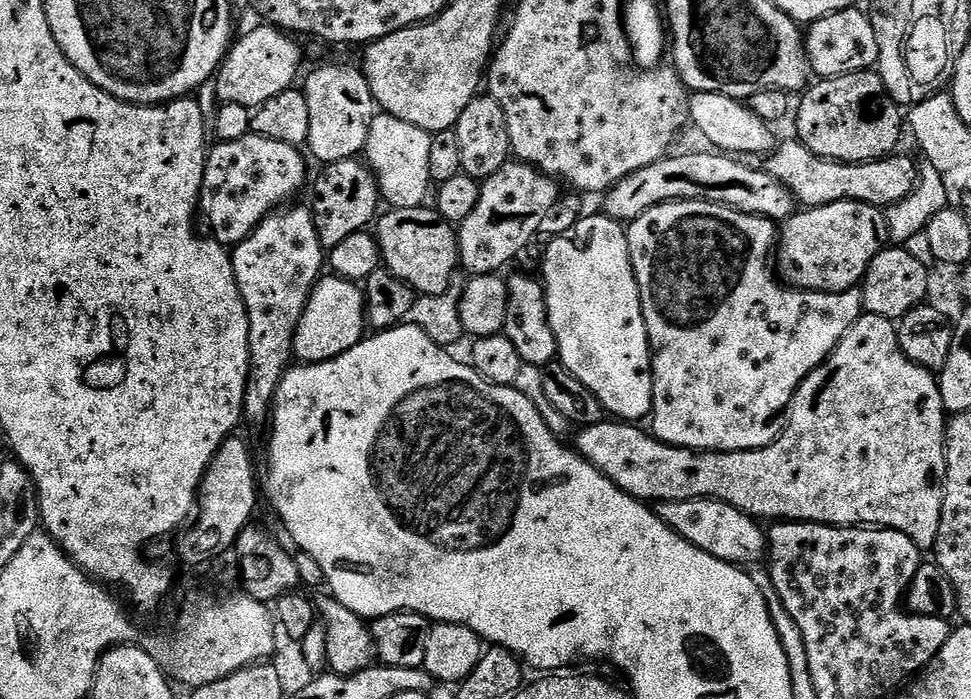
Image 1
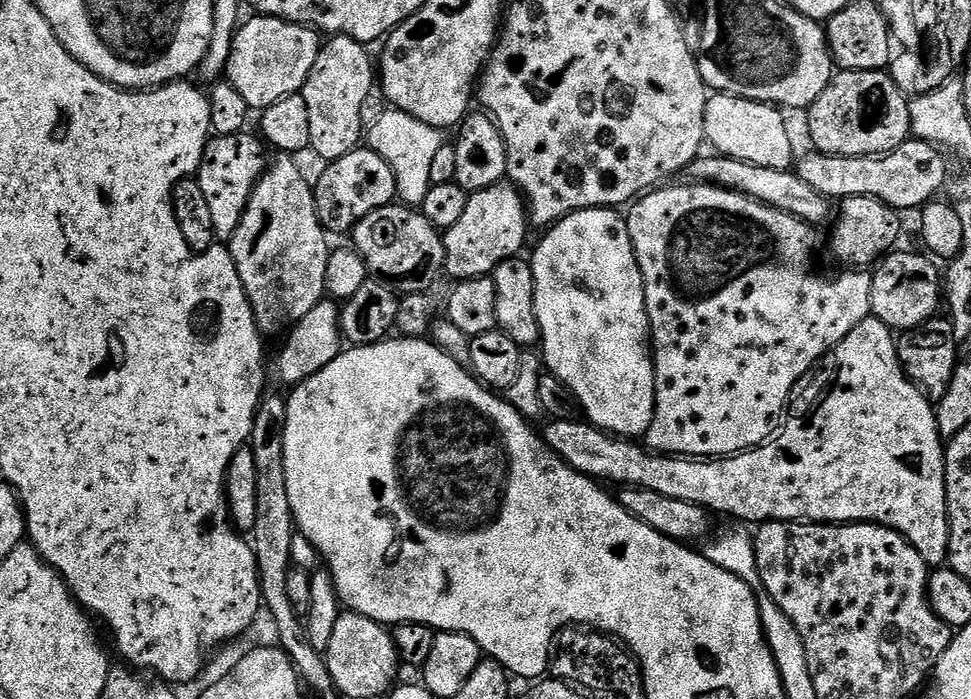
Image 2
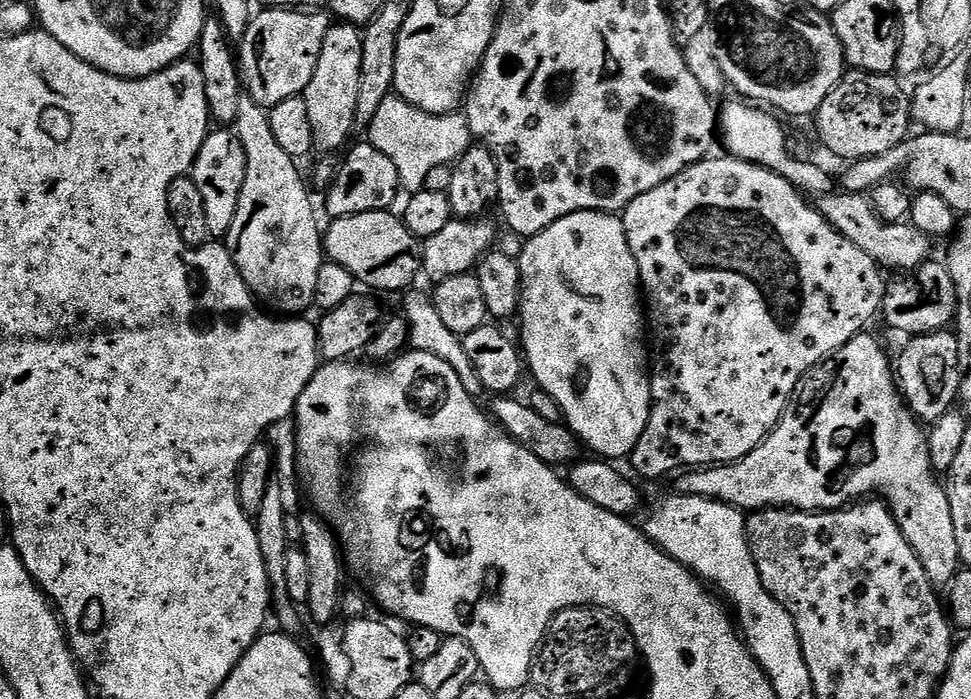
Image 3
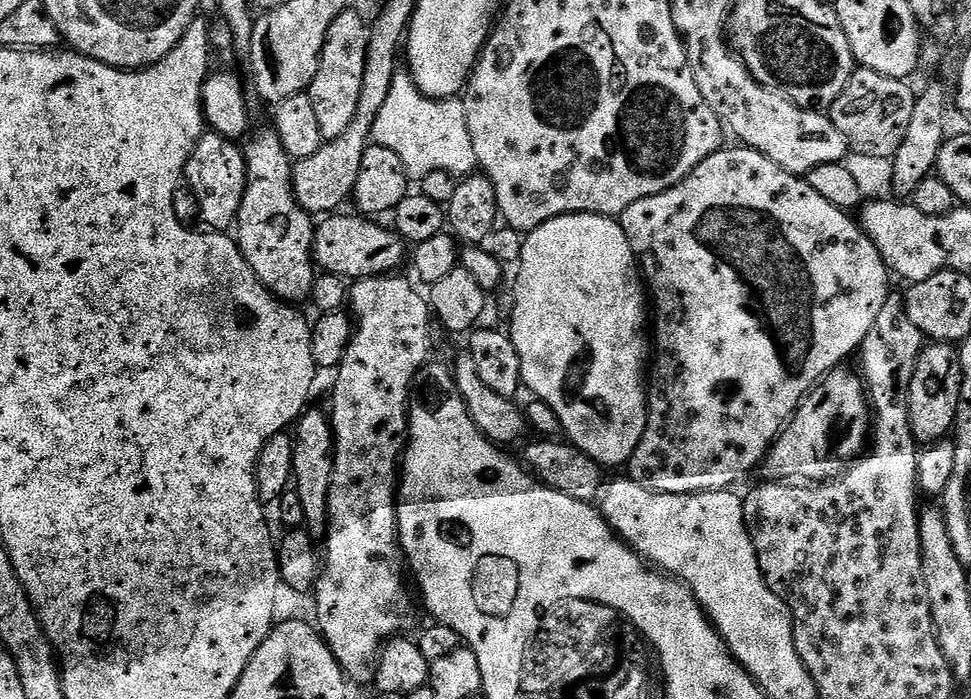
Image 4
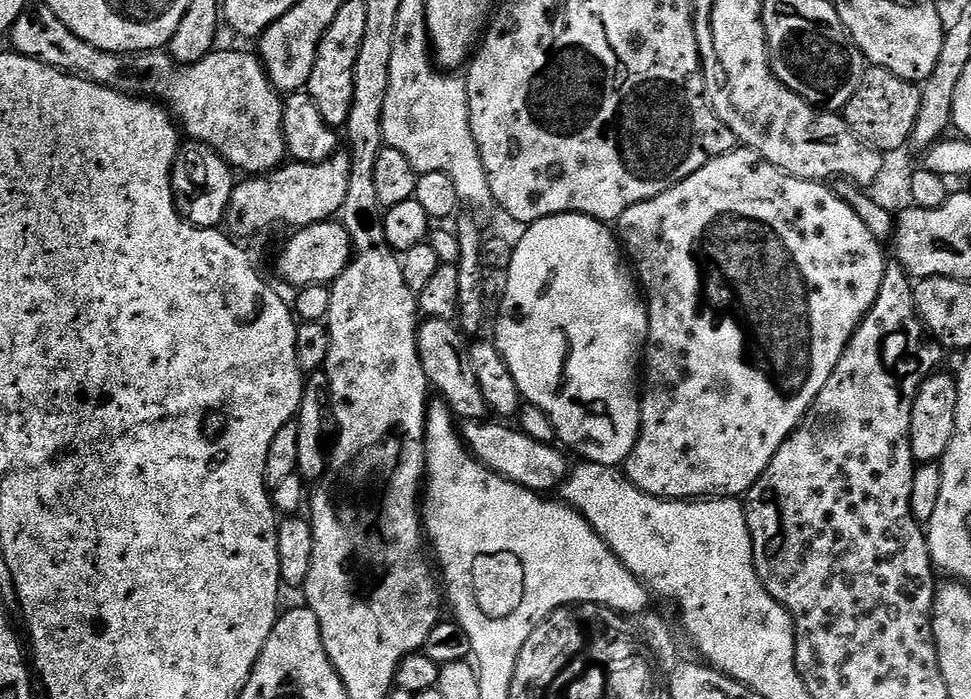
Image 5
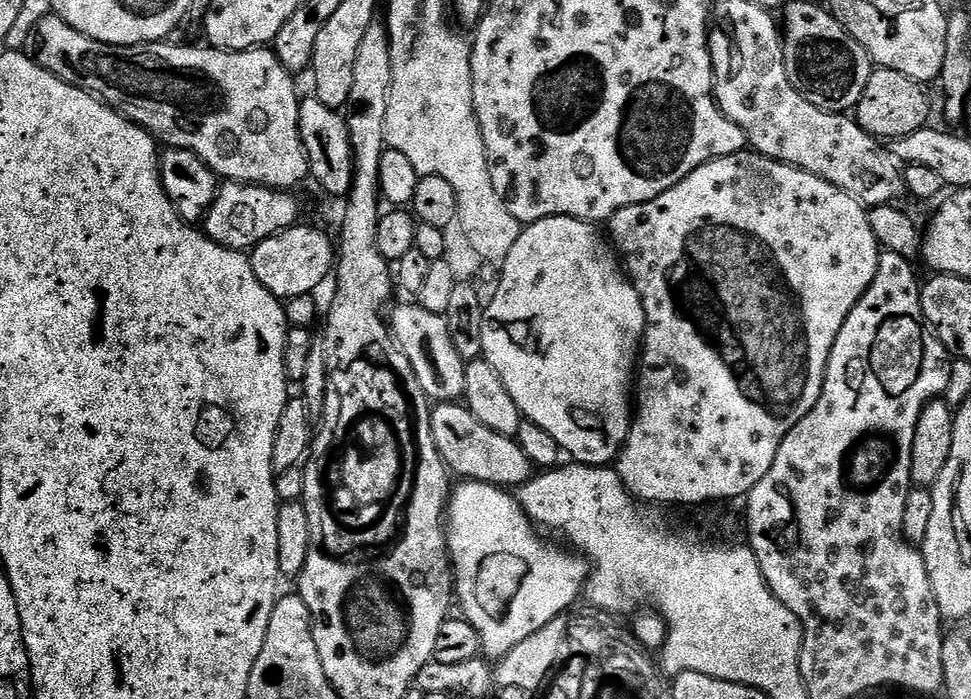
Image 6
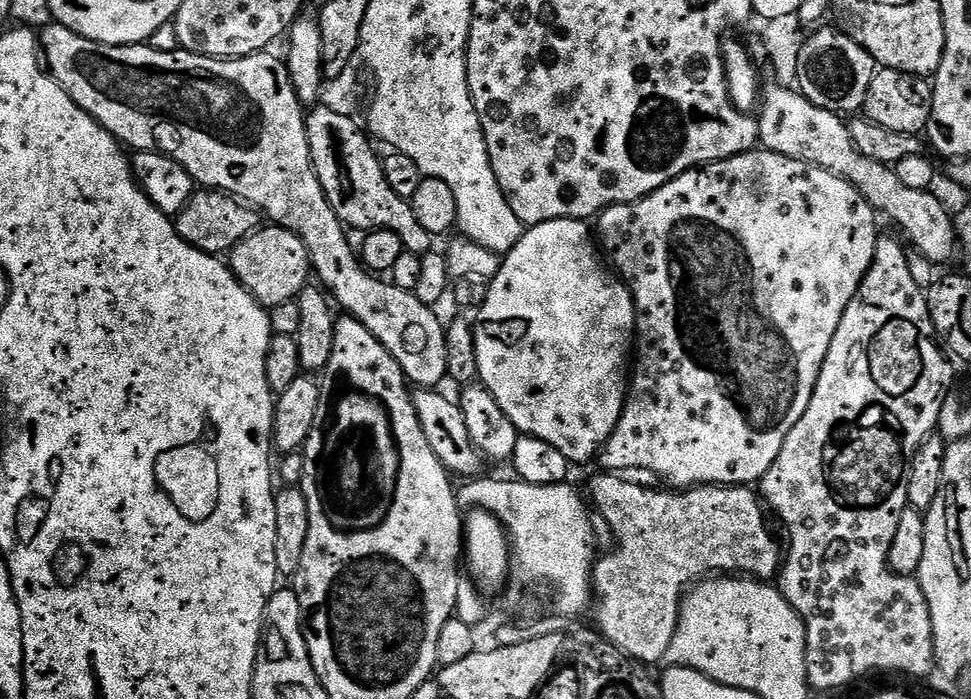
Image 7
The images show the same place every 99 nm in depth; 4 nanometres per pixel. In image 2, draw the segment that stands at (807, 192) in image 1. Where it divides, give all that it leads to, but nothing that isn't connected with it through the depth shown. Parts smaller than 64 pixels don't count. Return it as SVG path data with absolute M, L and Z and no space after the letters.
M909 138L885 156L826 156L813 154L801 159L798 171L802 182L814 186L818 194L833 202L869 196L897 210L923 209L944 188L948 180L948 164L945 153L924 140Z

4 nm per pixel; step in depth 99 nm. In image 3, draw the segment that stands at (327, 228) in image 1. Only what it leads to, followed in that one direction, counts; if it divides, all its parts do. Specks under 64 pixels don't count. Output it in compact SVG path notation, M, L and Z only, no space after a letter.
M353 143L347 149L348 157L335 169L332 183L326 189L324 204L328 207L329 217L346 218L350 214L366 214L367 212L386 212L393 207L396 195L401 195L398 169L394 162L382 154L370 143Z

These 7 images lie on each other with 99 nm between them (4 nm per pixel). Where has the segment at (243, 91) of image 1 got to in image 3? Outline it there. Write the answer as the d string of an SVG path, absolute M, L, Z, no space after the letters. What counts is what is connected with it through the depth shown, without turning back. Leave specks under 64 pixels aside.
M270 8L257 11L243 40L238 44L238 65L243 91L254 102L264 105L267 109L273 108L278 102L286 102L286 98L303 94L306 86L310 86L310 78L314 78L314 66L318 66L318 54L322 54L322 42L329 27L330 16L324 10Z

